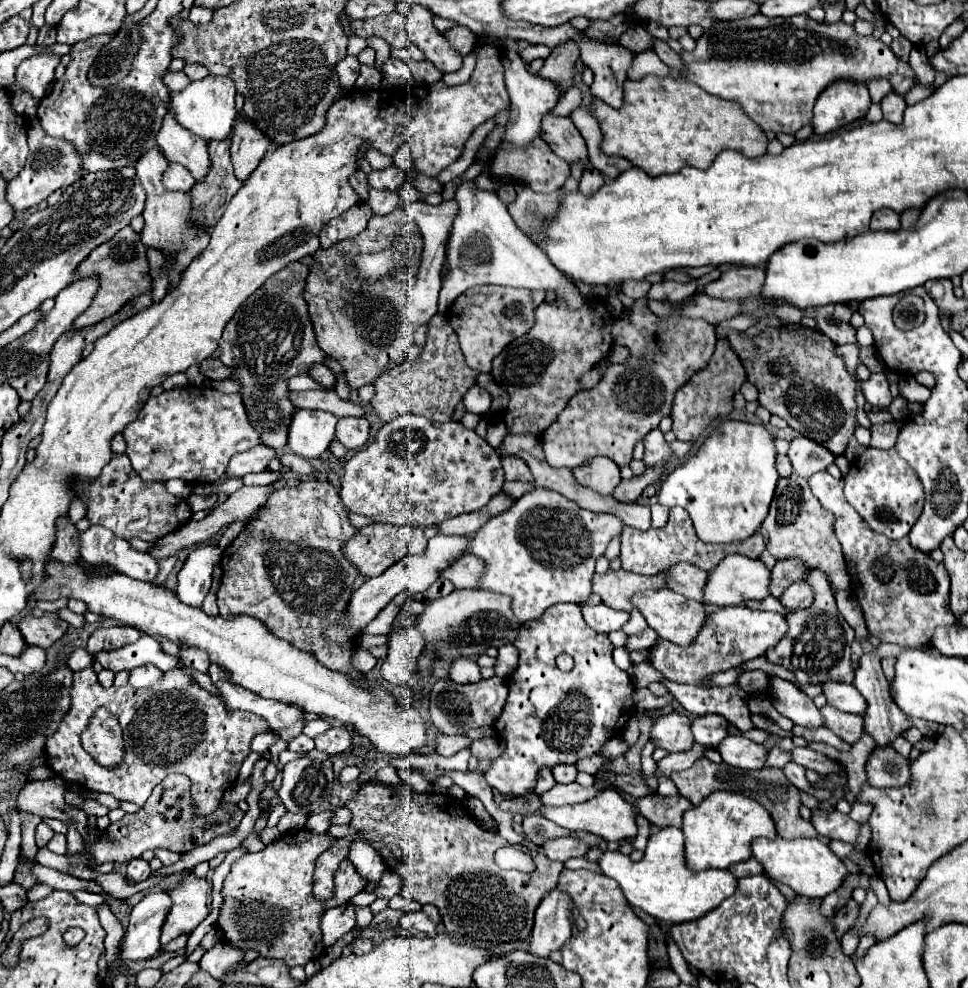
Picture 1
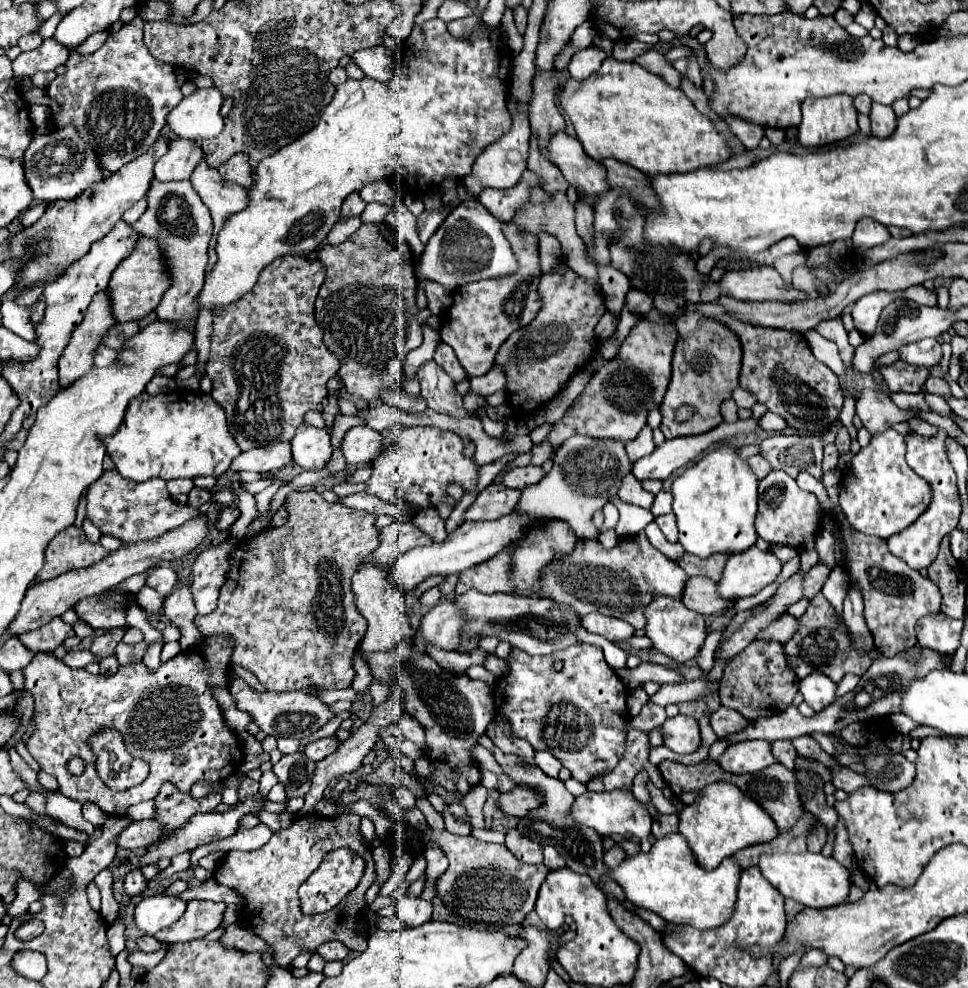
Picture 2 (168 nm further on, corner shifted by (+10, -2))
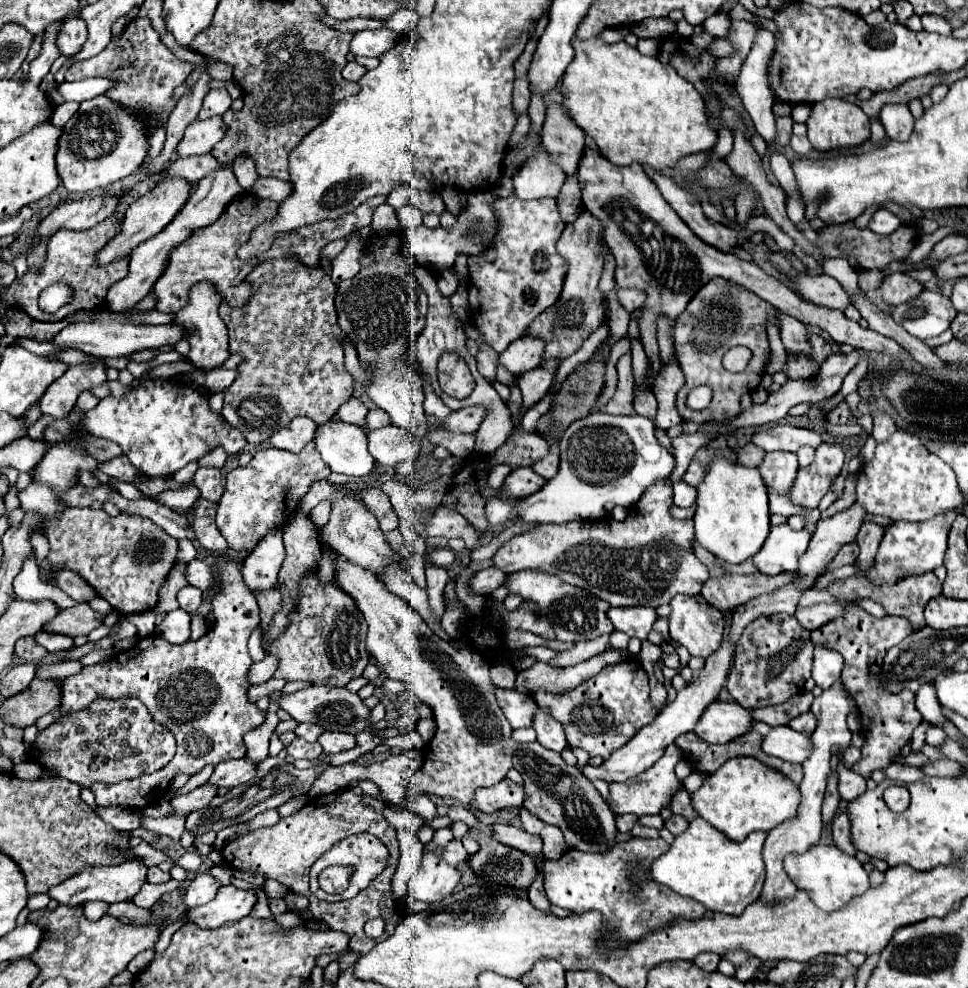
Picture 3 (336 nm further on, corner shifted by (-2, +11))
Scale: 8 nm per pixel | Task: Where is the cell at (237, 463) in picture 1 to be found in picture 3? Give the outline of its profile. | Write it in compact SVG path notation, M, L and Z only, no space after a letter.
M297 417L285 429L271 435L265 441L265 445L275 447L275 449L285 449L291 453L299 453L309 441L313 441L315 429L317 429L317 423L313 423L309 417Z

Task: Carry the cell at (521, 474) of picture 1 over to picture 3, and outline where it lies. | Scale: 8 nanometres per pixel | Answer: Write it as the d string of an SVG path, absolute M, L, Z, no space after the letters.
M551 451L547 457L543 457L541 461L535 461L531 467L533 467L535 473L539 473L545 479L555 477L557 469L559 469L559 455L557 455L557 451Z

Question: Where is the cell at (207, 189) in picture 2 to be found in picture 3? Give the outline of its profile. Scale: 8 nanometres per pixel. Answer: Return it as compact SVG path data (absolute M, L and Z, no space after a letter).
M259 177L253 183L253 187L249 189L249 193L253 193L255 197L261 197L261 199L269 199L269 201L283 201L285 197L291 195L291 183Z

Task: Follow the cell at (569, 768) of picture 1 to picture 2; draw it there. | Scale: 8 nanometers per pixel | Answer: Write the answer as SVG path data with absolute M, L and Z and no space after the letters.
M545 750L535 752L535 764L537 764L545 774L555 776L555 778L557 778L557 774L559 774L559 770L561 770L561 762L559 762L555 756L551 756L549 752L545 752Z

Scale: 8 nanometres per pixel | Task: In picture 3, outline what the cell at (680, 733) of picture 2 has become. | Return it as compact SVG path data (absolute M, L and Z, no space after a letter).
M713 701L695 725L695 735L707 743L727 743L749 731L751 725L749 709L737 703Z

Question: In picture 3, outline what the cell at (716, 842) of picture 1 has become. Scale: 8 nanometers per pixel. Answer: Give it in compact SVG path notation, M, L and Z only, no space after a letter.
M737 757L721 765L717 773L705 777L701 789L691 795L691 805L725 837L741 843L753 831L771 831L795 817L799 799L799 789L781 773L765 767L753 757Z

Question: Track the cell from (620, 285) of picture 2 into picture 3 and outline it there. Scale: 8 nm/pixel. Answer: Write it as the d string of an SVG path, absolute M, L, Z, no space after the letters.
M631 351L625 353L619 359L617 365L619 371L619 385L617 385L617 393L615 397L607 403L607 407L603 411L613 413L613 415L631 415L633 413L633 373L631 373Z

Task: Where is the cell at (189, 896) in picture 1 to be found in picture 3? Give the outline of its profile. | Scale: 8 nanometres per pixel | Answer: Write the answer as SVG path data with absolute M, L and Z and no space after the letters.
M229 885L229 887L221 887L213 901L201 907L187 909L185 917L187 921L203 929L217 929L223 923L239 921L247 917L255 903L257 903L257 897L253 891L243 891L243 889Z

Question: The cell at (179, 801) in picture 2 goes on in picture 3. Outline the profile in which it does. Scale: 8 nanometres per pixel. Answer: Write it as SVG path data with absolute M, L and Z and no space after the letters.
M245 757L219 763L207 783L215 785L219 789L233 789L233 787L249 781L255 775L255 765L257 763L253 763Z

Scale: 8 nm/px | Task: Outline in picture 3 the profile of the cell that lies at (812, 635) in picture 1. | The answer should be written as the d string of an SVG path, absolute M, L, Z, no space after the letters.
M841 601L845 615L817 627L811 631L811 641L817 647L833 649L843 655L845 667L843 667L843 681L849 681L849 695L857 701L859 717L863 725L865 743L861 747L861 761L853 767L855 773L861 773L865 779L875 769L883 769L891 763L891 759L899 753L903 745L911 741L913 729L923 721L921 713L915 709L915 695L911 691L901 691L897 695L891 695L884 685L878 685L876 680L880 672L885 653L903 641L909 633L913 633L913 627L905 617L873 617L865 609L859 607L857 601Z

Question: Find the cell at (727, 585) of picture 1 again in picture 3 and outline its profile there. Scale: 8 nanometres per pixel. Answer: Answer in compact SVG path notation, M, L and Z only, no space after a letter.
M787 523L777 525L771 529L761 551L751 559L757 571L763 575L777 575L787 571L791 573L797 569L797 559L807 551L809 539L811 535L805 529L793 531Z

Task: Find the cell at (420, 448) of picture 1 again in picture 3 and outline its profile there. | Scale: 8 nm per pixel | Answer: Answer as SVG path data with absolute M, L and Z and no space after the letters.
M463 407L459 411L453 411L443 421L439 421L439 425L449 433L475 433L483 417L485 417L483 407Z

